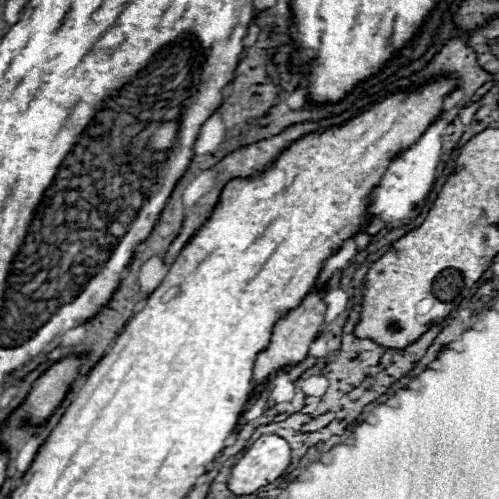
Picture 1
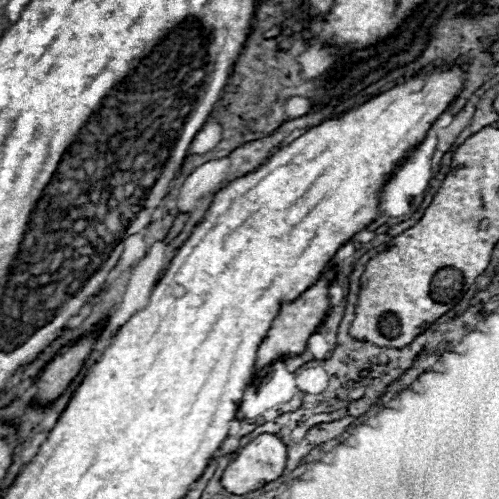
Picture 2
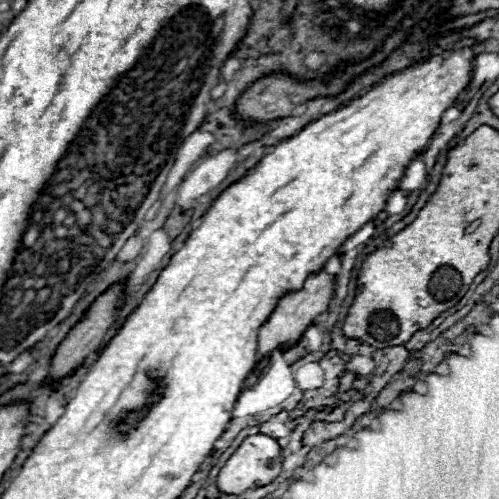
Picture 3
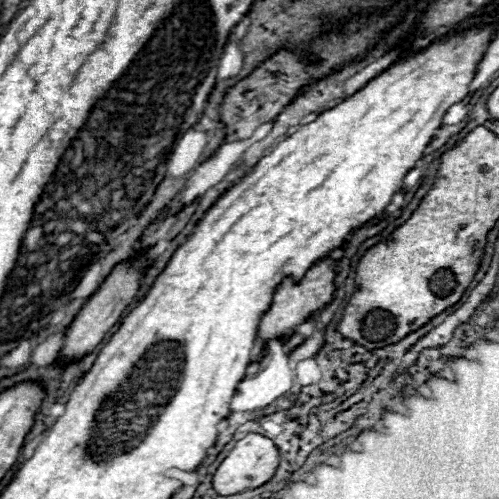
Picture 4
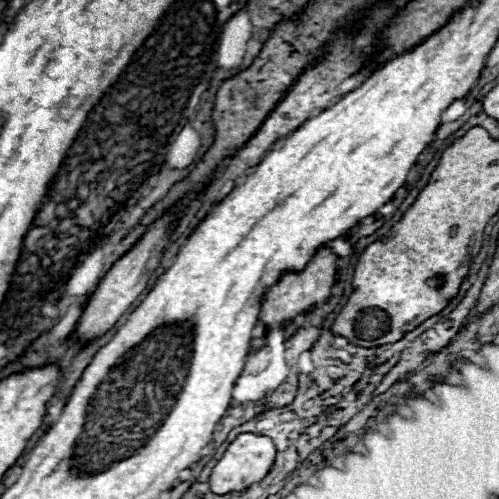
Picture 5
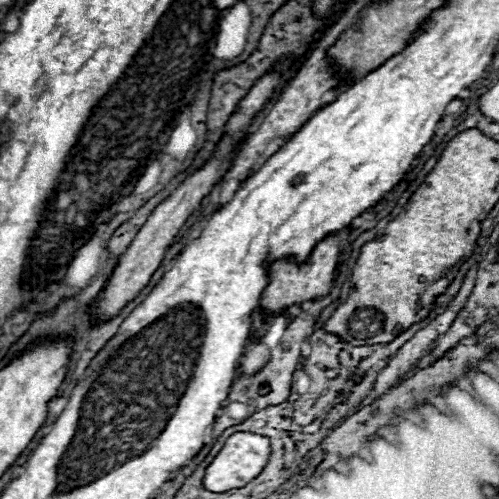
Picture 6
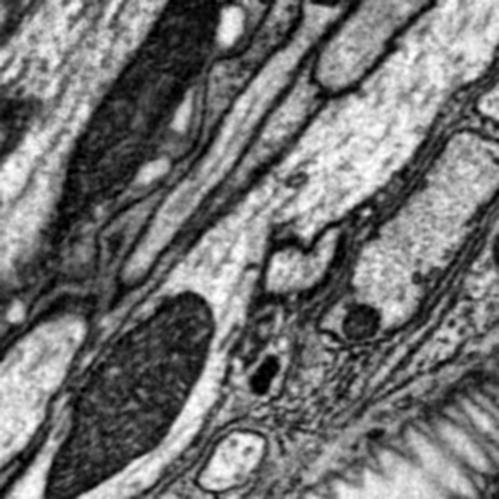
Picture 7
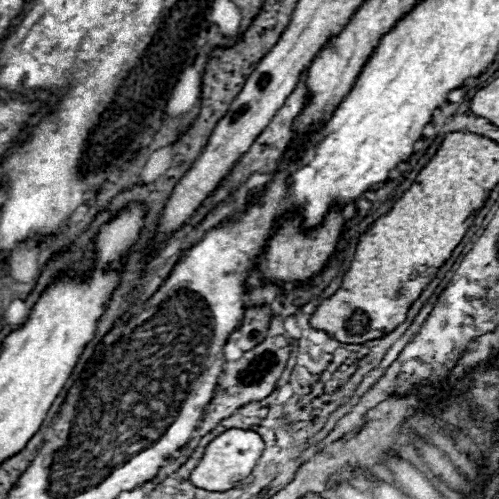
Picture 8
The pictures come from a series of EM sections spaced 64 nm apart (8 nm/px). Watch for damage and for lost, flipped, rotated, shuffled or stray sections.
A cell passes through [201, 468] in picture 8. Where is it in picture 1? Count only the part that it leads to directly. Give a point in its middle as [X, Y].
[270, 456]

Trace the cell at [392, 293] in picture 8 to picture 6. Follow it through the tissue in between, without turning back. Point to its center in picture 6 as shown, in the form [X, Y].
[398, 276]

